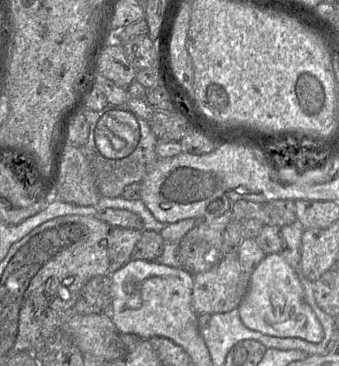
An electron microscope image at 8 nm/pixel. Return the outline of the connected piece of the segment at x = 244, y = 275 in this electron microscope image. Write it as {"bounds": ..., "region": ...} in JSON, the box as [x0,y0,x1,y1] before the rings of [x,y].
{"bounds":[192,256,254,315],"region":[[[224,256],[209,271],[194,275],[192,307],[197,315],[226,313],[237,309],[254,268],[244,267],[237,256]]]}

